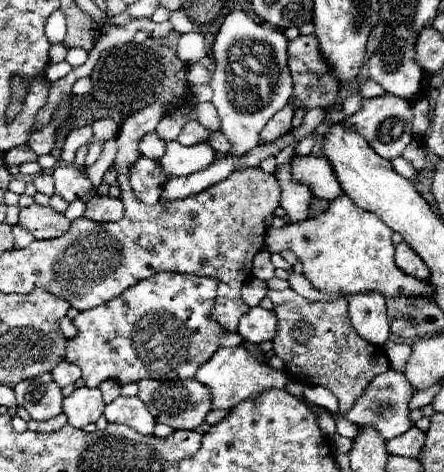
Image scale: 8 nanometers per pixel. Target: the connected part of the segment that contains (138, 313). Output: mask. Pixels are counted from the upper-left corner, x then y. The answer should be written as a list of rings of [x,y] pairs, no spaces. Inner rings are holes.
[[[160,272],[148,280],[138,282],[128,288],[122,296],[80,312],[72,322],[78,328],[78,336],[68,340],[66,360],[82,368],[82,378],[86,386],[98,386],[100,382],[114,378],[122,386],[128,382],[138,382],[142,378],[154,380],[182,380],[194,378],[198,366],[202,366],[218,348],[240,346],[242,338],[234,332],[226,332],[212,318],[212,306],[216,298],[216,280],[196,274],[176,274]]]

